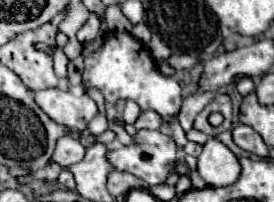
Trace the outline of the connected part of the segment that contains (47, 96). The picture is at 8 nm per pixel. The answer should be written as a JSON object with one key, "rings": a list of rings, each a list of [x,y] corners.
{"rings":[[[67,88],[37,90],[35,102],[45,114],[49,114],[49,118],[69,126],[71,130],[83,130],[87,122],[97,114],[93,98],[89,98],[87,94],[77,96]]]}

